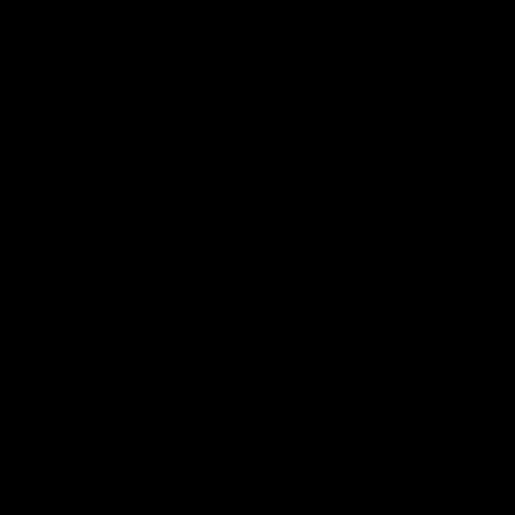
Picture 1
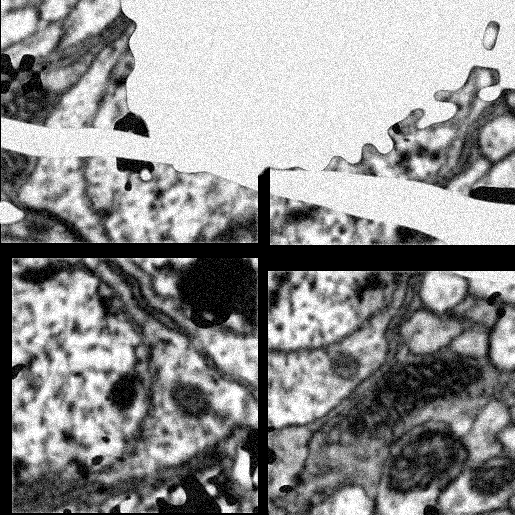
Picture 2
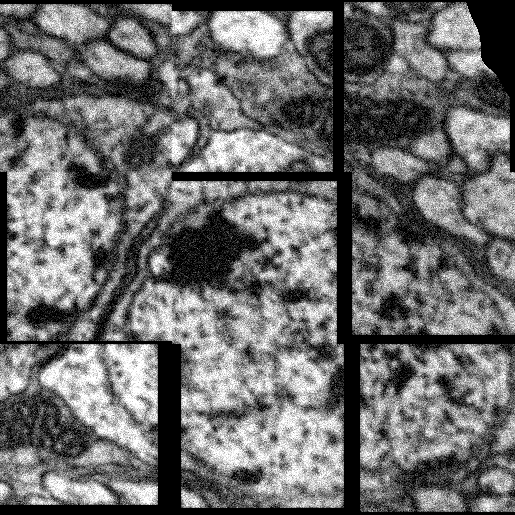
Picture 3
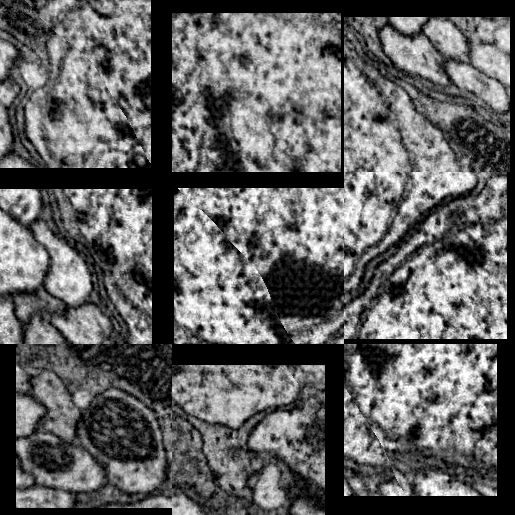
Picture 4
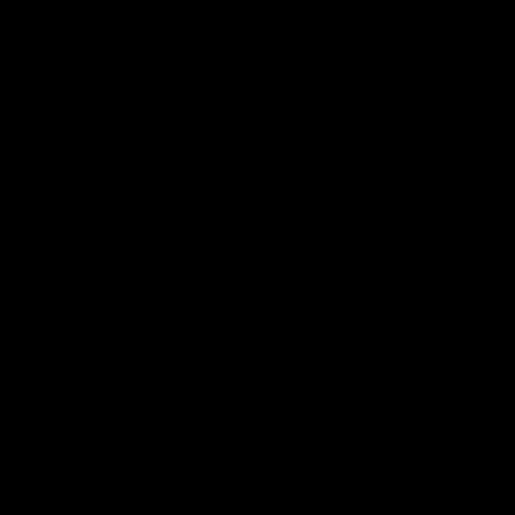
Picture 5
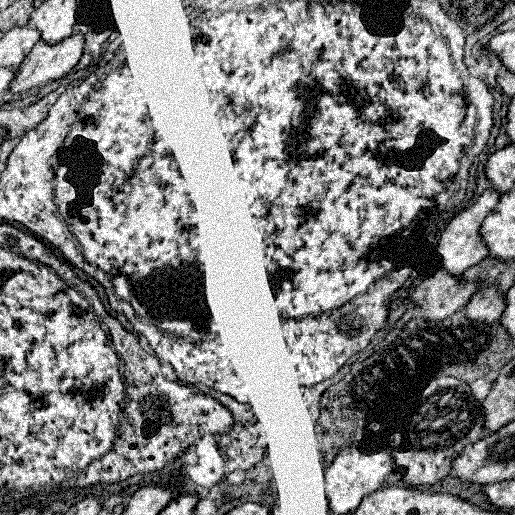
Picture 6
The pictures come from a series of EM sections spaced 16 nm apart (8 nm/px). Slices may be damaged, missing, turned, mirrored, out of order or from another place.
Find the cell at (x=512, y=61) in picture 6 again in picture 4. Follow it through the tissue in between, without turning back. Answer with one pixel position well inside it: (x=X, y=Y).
(x=1, y=54)

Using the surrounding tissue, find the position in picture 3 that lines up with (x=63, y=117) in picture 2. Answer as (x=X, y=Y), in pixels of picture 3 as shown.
(x=92, y=416)

